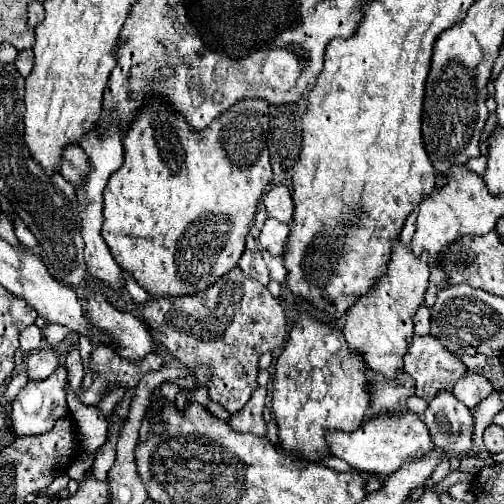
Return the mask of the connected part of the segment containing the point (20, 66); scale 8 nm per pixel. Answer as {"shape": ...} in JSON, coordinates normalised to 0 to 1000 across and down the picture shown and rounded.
{"shape":[[[44,99],[32,115],[32,139],[44,151],[56,151],[63,143],[63,131],[67,131],[67,103],[63,99]]]}

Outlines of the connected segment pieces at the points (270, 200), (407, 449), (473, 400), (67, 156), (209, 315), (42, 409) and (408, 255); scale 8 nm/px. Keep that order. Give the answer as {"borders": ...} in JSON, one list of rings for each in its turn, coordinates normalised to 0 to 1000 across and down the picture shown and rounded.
{"borders":[[[[544,369],[532,385],[524,385],[520,401],[532,417],[532,429],[540,429],[563,444],[575,444],[579,425],[583,425],[583,401],[579,401],[579,385],[567,369]]],[[[794,813],[794,821],[770,821],[770,829],[734,829],[718,837],[706,857],[659,853],[647,861],[647,877],[667,909],[687,913],[706,933],[746,940],[754,948],[778,940],[802,917],[821,913],[861,889],[837,825],[817,813]]],[[[925,738],[901,766],[901,786],[921,798],[929,810],[940,810],[948,798],[956,798],[972,778],[976,778],[976,762],[952,746],[952,742],[937,742],[937,738]]],[[[135,286],[123,298],[123,313],[119,313],[119,345],[143,361],[155,365],[179,337],[175,313],[167,306],[167,298],[155,286]]],[[[468,528],[460,540],[444,544],[417,571],[349,591],[298,591],[286,603],[270,603],[278,623],[286,627],[302,667],[373,734],[417,734],[413,778],[417,790],[440,802],[456,821],[468,821],[496,794],[500,778],[512,770],[512,710],[544,690],[556,690],[567,671],[567,627],[552,591],[544,591],[528,567],[516,567],[504,552],[488,552],[484,540]]],[[[119,726],[107,742],[99,742],[87,754],[60,754],[32,794],[24,798],[24,853],[40,865],[52,861],[87,861],[91,853],[103,853],[107,837],[115,829],[127,829],[135,821],[135,798],[131,798],[131,774],[135,774],[135,734]]],[[[790,472],[778,488],[766,544],[742,560],[730,583],[714,587],[690,611],[679,663],[690,679],[690,690],[718,698],[718,710],[734,734],[766,750],[786,750],[786,742],[798,738],[798,710],[810,694],[813,671],[821,667],[817,627],[825,623],[825,611],[841,599],[849,548],[849,504],[821,508],[817,496]]]]}

